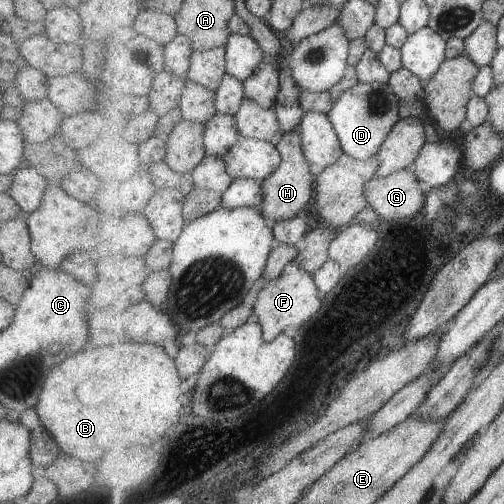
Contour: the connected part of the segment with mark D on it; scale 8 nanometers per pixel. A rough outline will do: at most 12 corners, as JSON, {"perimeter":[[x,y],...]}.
{"perimeter":[[359,84],[328,115],[344,152],[366,161],[400,122],[391,86]]}

